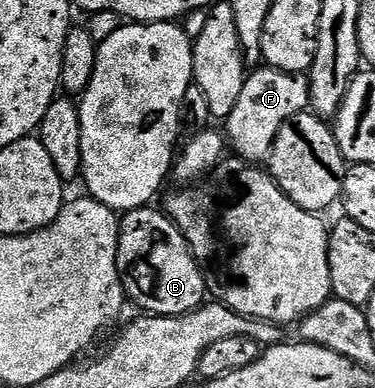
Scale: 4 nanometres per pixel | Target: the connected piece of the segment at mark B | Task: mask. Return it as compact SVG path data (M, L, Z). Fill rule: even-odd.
M159 208L131 209L120 217L118 271L127 300L131 304L133 301L134 304L141 305L145 314L177 317L205 304L205 270L192 253L182 231Z

